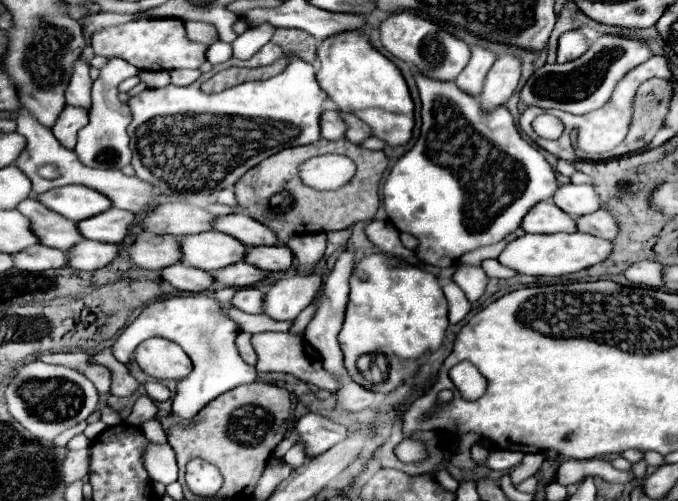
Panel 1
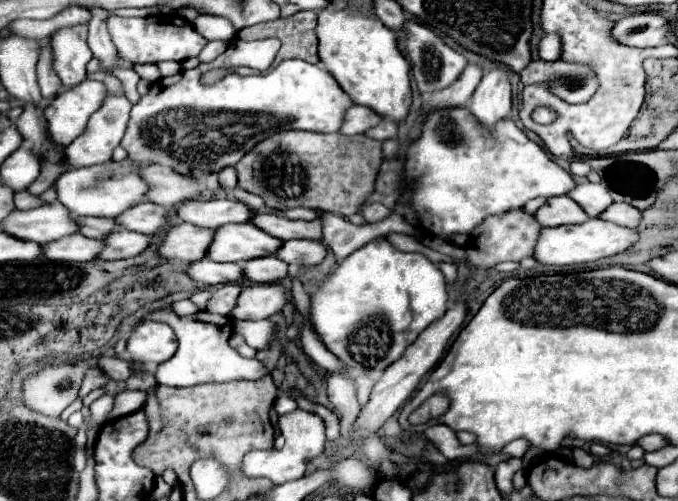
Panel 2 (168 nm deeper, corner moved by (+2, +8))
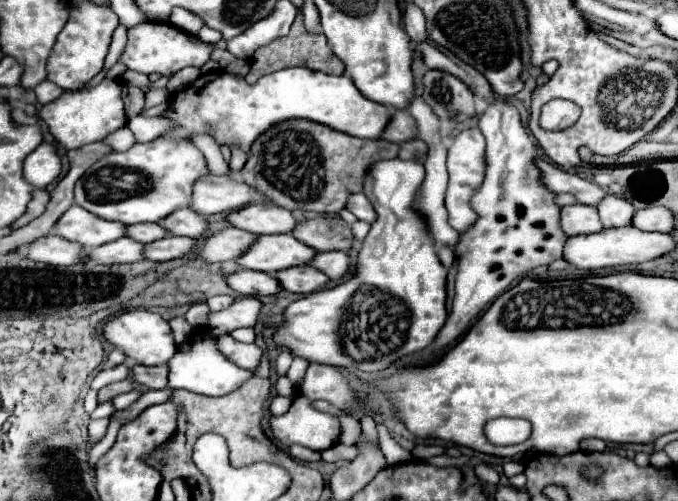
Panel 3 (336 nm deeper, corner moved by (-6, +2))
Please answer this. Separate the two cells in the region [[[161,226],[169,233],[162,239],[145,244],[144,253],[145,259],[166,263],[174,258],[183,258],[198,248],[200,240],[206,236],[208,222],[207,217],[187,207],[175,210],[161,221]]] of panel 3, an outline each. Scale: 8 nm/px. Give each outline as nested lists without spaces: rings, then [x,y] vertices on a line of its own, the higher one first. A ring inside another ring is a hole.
[[[187,207],[175,210],[161,221],[161,226],[172,235],[202,240],[207,233],[208,222],[207,217],[193,210],[192,207]]]
[[[168,233],[162,239],[145,244],[145,259],[166,263],[169,260],[174,260],[174,258],[183,258],[183,256],[190,254],[191,250],[198,248],[199,243],[199,239]]]

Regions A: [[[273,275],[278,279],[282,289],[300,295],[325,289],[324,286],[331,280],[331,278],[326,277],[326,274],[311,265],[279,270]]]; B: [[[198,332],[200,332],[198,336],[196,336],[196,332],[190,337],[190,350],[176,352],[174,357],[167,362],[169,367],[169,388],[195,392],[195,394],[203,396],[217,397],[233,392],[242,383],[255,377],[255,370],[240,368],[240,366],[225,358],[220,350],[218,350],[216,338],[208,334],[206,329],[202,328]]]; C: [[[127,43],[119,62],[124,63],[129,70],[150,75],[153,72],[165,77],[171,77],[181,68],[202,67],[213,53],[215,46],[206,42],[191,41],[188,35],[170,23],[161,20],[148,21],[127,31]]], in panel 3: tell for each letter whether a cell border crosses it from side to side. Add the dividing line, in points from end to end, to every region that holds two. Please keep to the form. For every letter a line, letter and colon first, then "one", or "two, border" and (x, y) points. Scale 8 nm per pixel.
A: one
B: one
C: one

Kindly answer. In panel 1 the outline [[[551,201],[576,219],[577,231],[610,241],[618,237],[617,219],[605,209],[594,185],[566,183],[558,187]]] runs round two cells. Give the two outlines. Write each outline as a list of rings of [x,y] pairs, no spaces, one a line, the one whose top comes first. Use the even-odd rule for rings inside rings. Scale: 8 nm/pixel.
[[[570,182],[559,186],[551,201],[574,219],[593,214],[596,210],[604,207],[604,203],[594,185],[589,184],[579,185]]]
[[[605,207],[576,219],[577,231],[613,241],[619,235],[617,219]]]

